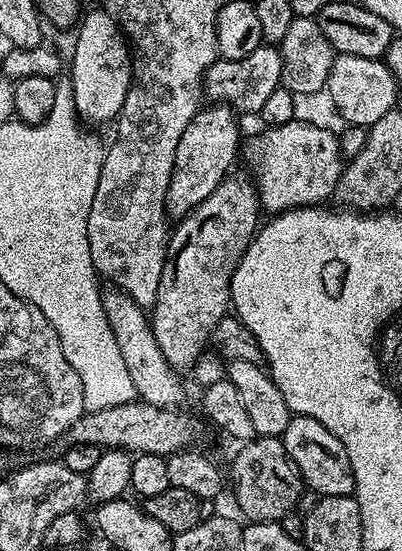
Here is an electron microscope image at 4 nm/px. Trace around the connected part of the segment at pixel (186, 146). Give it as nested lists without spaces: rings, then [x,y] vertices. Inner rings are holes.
[[[217,102],[209,106],[199,107],[198,113],[184,126],[184,134],[180,134],[180,142],[176,146],[174,169],[170,178],[170,185],[166,191],[166,211],[171,217],[186,216],[216,186],[226,179],[234,159],[240,156],[240,140],[238,144],[238,120],[233,108]]]

